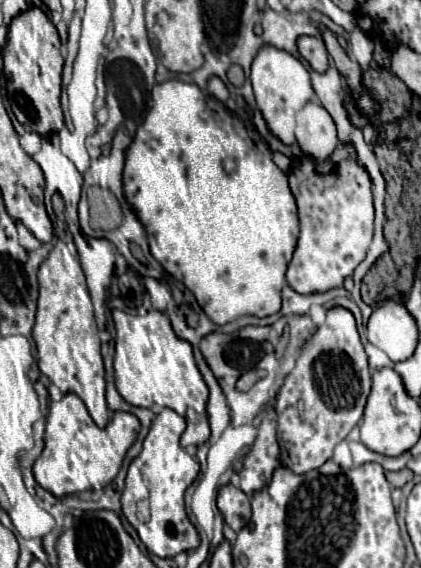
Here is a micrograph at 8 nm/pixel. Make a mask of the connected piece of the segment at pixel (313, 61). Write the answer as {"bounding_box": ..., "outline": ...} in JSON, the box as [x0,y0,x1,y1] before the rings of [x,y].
{"bounding_box":[296,36,328,72],"outline":[[[300,36],[300,40],[296,44],[298,44],[298,52],[312,66],[312,70],[324,72],[328,68],[328,52],[326,52],[324,42],[320,38]]]}

